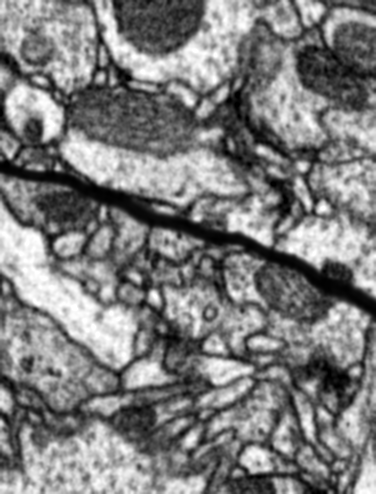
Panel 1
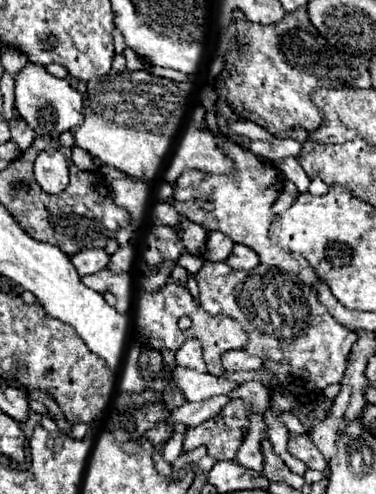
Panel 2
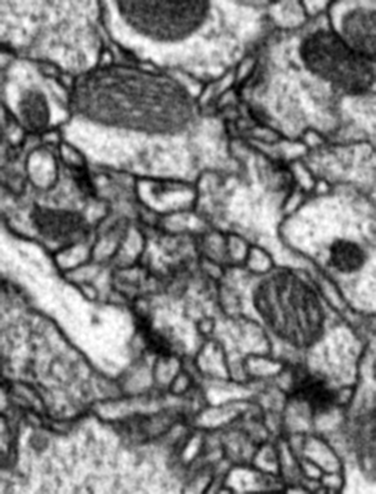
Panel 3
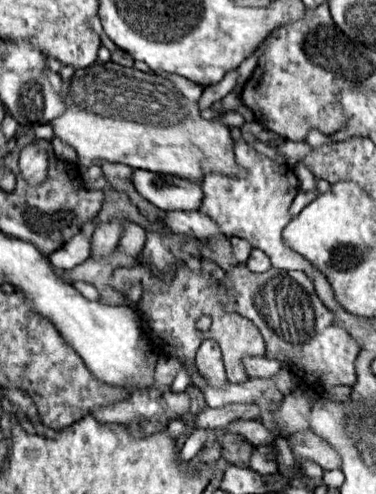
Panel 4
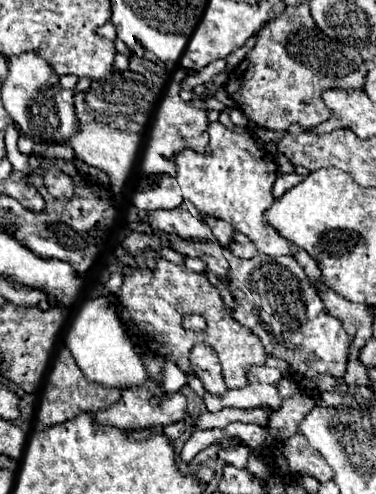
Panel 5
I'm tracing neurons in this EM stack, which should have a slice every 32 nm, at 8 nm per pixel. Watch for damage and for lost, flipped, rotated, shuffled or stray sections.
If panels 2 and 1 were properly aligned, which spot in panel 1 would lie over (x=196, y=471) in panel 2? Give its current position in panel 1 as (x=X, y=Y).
(x=222, y=454)

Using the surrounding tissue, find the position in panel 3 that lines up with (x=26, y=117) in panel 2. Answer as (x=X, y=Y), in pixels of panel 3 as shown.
(x=17, y=115)

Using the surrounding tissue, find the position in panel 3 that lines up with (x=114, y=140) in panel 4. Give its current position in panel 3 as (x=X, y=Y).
(x=120, y=148)

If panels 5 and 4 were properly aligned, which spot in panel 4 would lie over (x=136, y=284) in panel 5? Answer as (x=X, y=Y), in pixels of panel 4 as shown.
(x=157, y=293)

